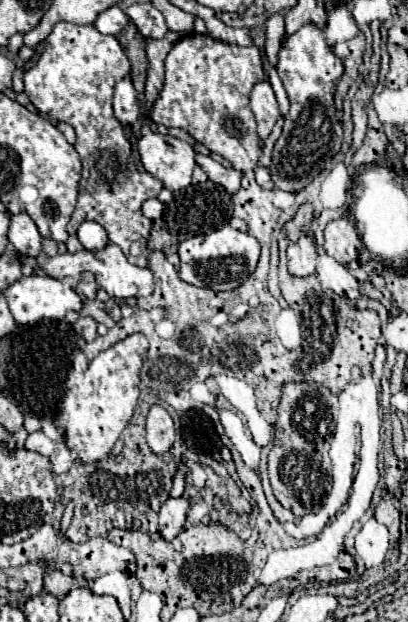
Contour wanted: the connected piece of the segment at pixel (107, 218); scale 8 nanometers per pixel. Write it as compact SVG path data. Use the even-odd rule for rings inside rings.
M58 22L44 42L44 52L40 60L36 62L36 66L32 66L24 74L24 92L28 94L30 102L38 108L38 112L50 118L56 118L58 122L66 122L76 130L74 148L82 160L82 180L80 180L80 194L78 194L76 210L68 222L68 232L76 234L82 222L94 220L106 228L108 240L112 244L118 244L132 264L146 266L148 254L150 254L146 246L146 238L150 234L152 222L142 216L140 206L144 200L156 198L162 190L162 184L150 174L138 172L138 168L130 160L130 142L124 134L124 128L114 118L114 112L112 112L112 90L116 82L120 82L128 74L130 74L130 62L114 36L100 34L92 24L76 26L70 22Z

